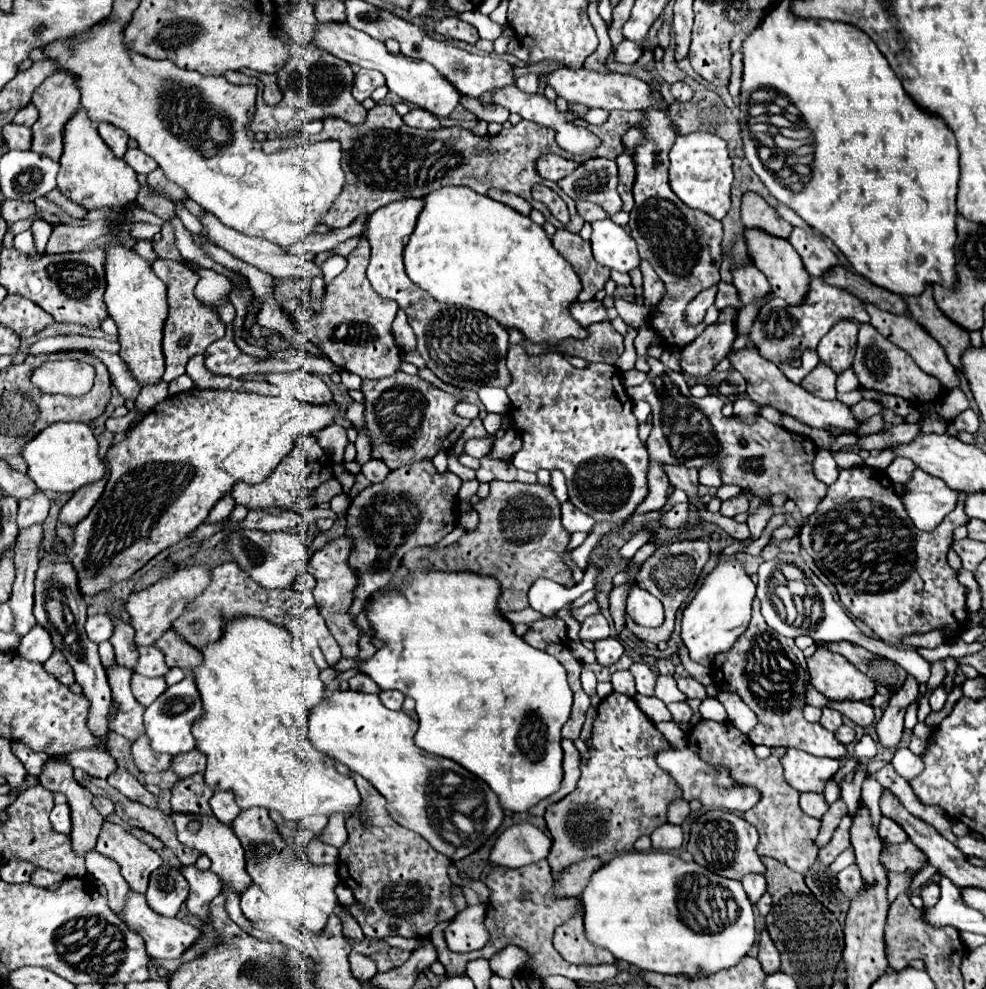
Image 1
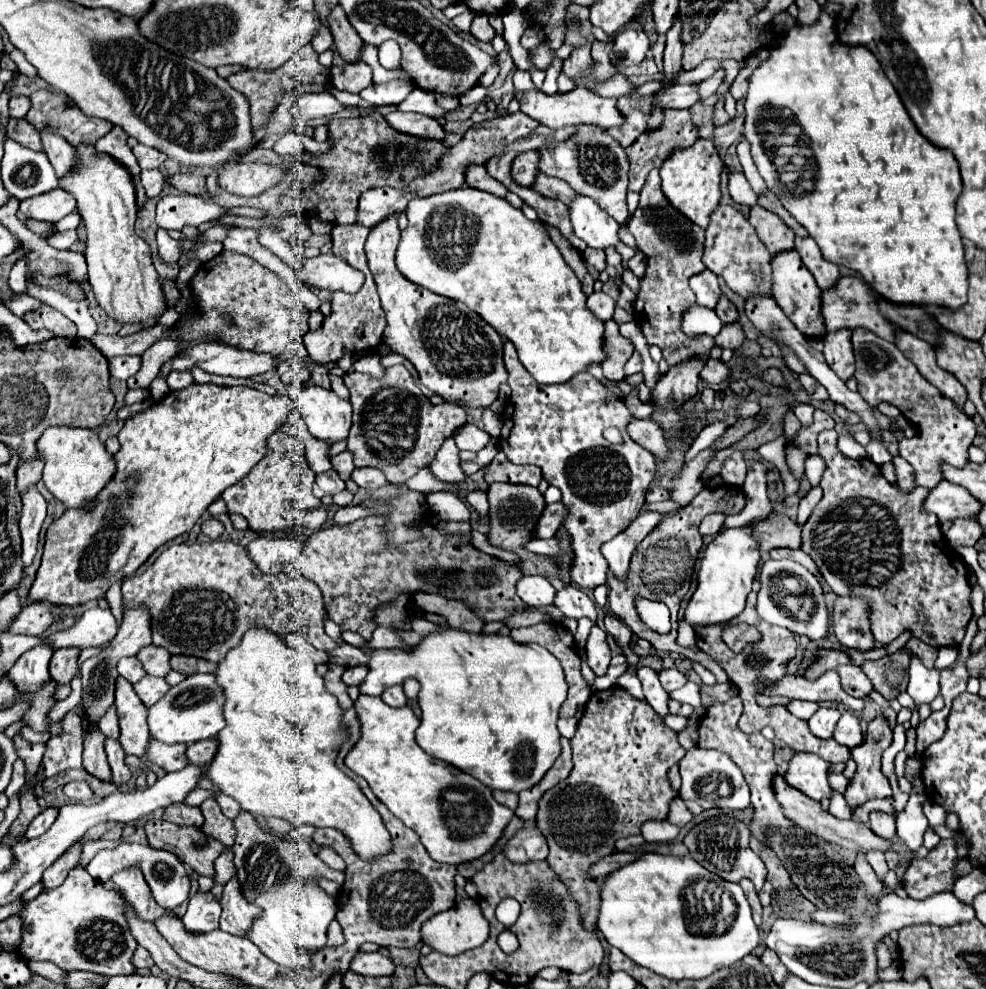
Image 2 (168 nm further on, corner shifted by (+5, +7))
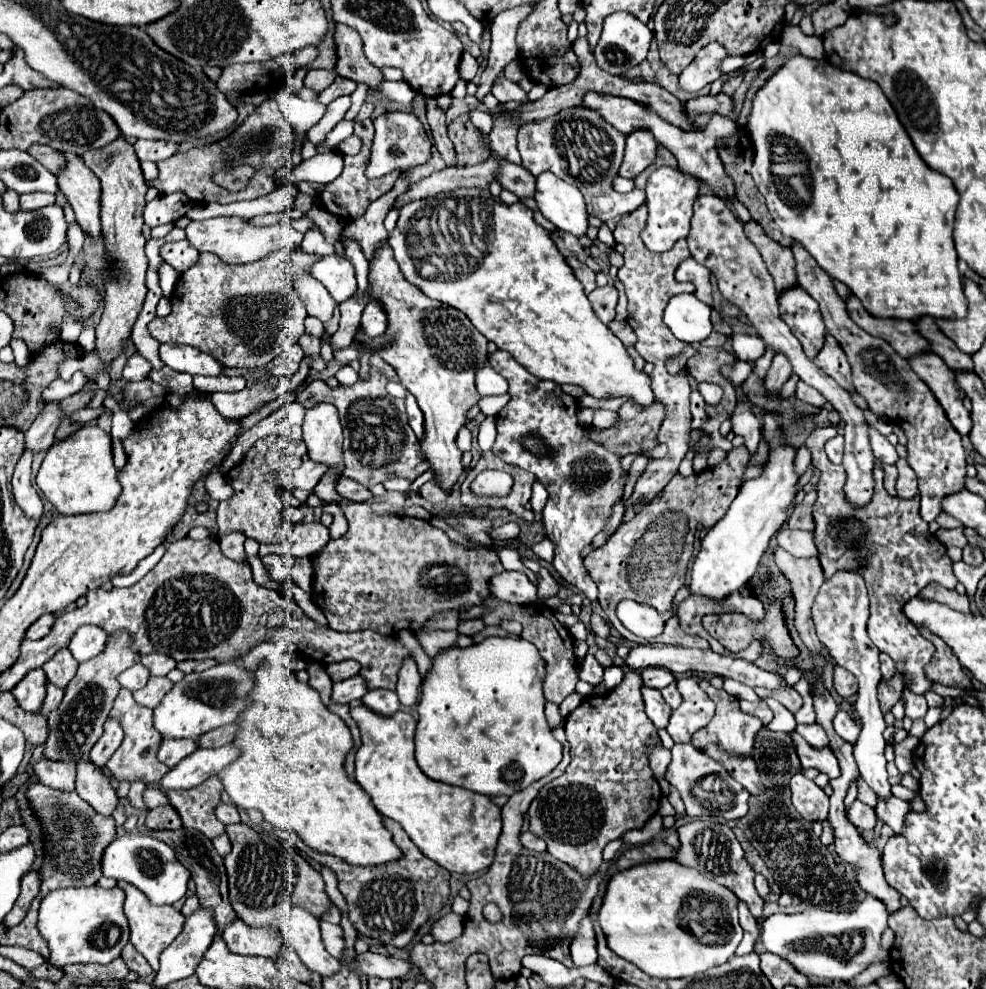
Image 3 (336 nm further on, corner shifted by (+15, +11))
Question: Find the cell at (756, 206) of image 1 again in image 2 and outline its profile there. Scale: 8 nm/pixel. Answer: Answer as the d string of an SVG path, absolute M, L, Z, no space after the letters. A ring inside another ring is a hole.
M755 206L751 208L749 222L755 226L761 242L767 246L771 256L793 250L793 240L795 240L793 230L787 228L783 220L779 220L779 216L775 216L773 212L767 212L761 206Z

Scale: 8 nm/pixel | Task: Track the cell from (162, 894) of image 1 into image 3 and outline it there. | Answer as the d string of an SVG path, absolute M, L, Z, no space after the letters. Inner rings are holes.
M123 834L109 844L101 856L103 876L125 880L139 888L153 904L173 904L183 898L187 892L189 870L181 866L175 858L175 852L161 840L155 840L149 834Z

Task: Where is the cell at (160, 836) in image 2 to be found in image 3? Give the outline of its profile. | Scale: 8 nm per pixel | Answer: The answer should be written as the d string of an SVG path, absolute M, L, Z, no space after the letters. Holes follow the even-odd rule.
M179 828L179 830L149 830L149 834L157 840L163 840L165 844L169 844L175 850L177 860L191 872L191 878L197 884L197 896L201 906L213 908L215 912L215 920L217 920L217 934L221 934L221 928L225 928L225 924L229 920L235 920L237 914L233 912L231 904L229 904L229 894L227 894L227 874L225 874L225 866L223 866L223 858L217 856L217 850L213 848L211 840L197 832L197 830L187 830L187 828Z

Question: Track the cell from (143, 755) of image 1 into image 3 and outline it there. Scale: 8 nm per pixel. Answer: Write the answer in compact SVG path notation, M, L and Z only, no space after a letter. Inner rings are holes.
M163 740L157 750L157 758L159 758L159 762L163 762L171 768L179 760L189 756L193 750L197 750L195 740Z

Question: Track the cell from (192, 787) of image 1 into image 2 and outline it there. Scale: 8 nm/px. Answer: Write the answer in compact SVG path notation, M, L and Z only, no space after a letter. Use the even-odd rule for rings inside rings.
M179 802L179 804L171 804L163 812L163 820L177 824L177 826L197 826L199 828L203 824L203 814L199 808L191 808Z

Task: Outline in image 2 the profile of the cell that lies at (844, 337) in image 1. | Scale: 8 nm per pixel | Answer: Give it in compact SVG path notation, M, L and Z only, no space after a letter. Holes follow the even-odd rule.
M851 330L829 332L823 338L823 344L825 344L823 354L831 370L845 382L853 378L855 360L853 360L853 346L851 346Z

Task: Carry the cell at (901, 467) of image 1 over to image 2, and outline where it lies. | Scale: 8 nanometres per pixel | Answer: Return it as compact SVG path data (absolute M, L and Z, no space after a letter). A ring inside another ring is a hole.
M895 456L893 458L893 464L897 468L897 486L903 490L903 492L911 492L915 488L915 474L913 474L913 466L901 458L901 456Z

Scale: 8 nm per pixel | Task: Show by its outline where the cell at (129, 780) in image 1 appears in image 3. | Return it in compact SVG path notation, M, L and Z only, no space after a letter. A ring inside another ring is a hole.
M107 720L103 728L105 728L103 736L97 740L97 744L91 750L91 762L99 768L105 768L105 760L113 756L113 752L119 748L123 740L123 730L117 724L117 720Z

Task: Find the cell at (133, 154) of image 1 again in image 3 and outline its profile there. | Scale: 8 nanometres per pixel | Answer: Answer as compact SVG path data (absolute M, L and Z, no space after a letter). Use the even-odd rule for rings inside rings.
M137 140L133 144L133 148L135 148L135 154L137 154L139 162L143 162L143 160L159 162L159 160L165 160L165 158L173 156L175 150L177 150L177 144L165 142L165 140Z

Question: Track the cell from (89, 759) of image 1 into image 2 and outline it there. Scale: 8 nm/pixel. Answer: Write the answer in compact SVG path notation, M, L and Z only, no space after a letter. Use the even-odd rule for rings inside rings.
M75 710L67 712L61 718L61 734L51 736L47 742L47 752L43 756L43 777L37 777L33 787L35 788L40 781L57 776L59 772L71 770L71 768L81 768L81 718Z

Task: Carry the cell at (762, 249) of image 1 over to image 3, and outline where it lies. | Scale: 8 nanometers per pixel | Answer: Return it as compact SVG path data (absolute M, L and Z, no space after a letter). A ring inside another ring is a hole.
M793 286L779 294L779 310L781 320L789 324L803 352L813 358L825 342L825 324L819 314L819 304L801 286Z

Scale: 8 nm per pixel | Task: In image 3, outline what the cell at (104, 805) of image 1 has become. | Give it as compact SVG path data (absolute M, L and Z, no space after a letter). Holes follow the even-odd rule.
M39 760L33 764L35 774L41 784L55 790L73 790L75 788L75 764L73 762L55 762L55 760Z

